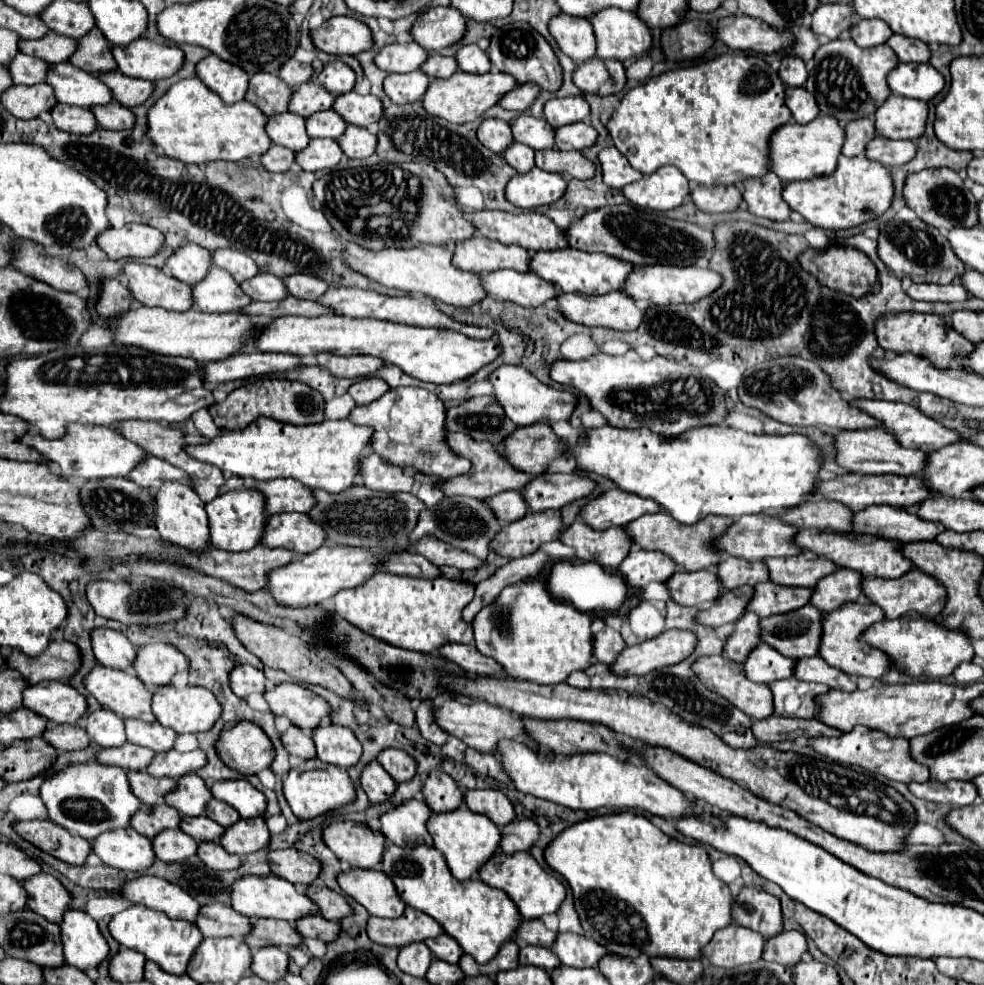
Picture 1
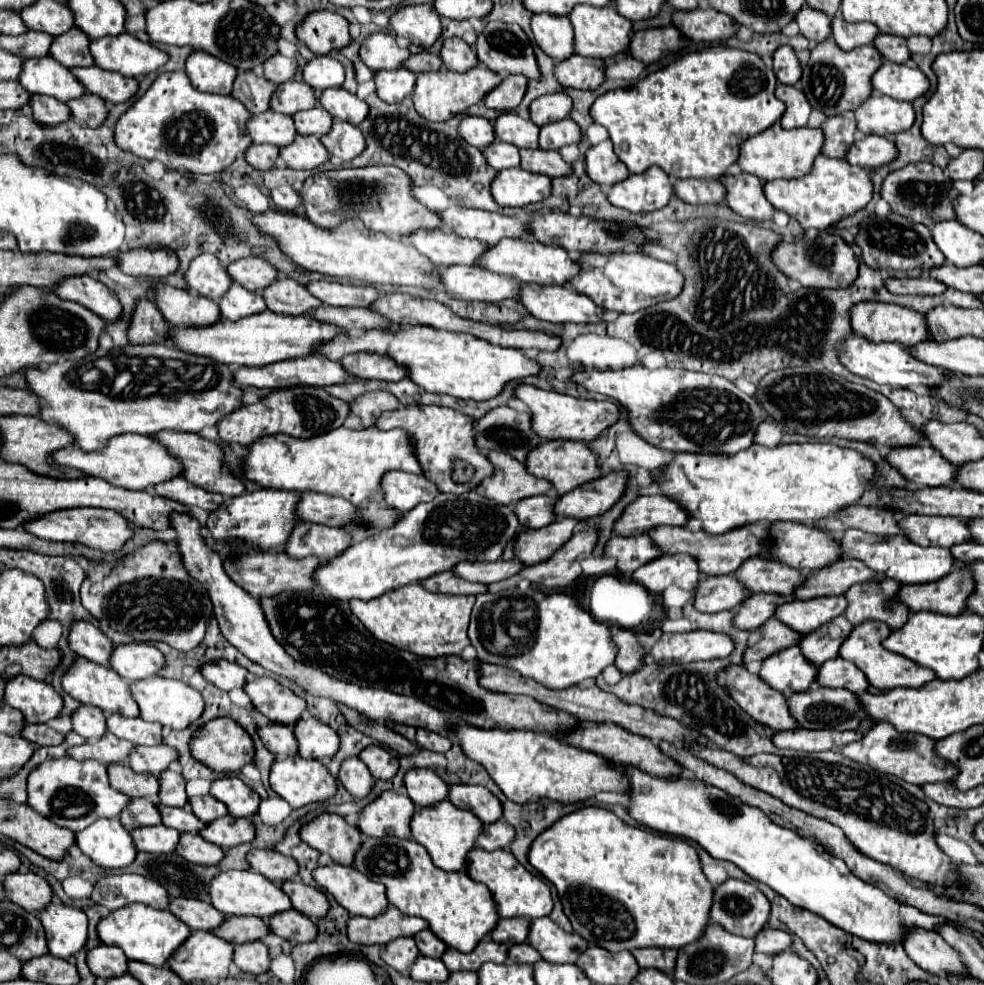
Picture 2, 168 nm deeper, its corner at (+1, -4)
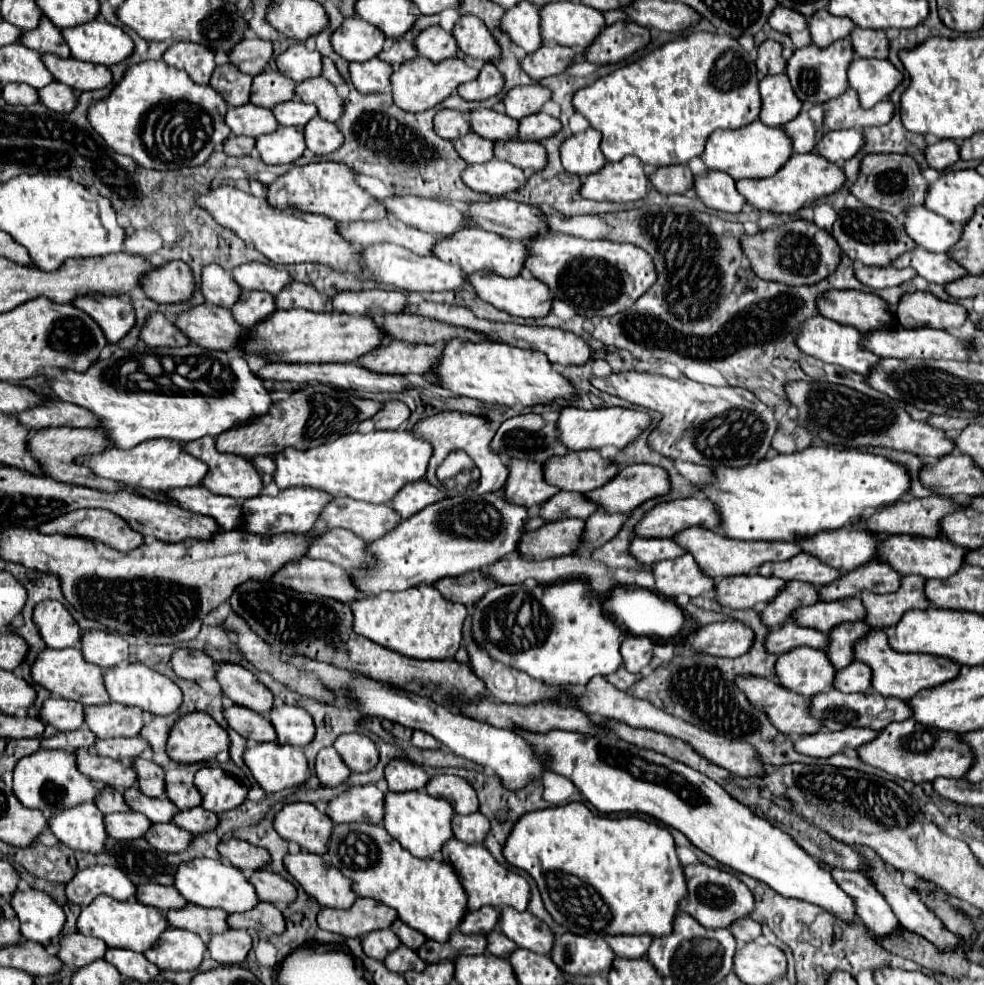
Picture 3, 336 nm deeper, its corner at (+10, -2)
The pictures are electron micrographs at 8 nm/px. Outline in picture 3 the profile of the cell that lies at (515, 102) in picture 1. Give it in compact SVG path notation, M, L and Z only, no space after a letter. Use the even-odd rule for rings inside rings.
M484 63L480 69L480 75L470 83L462 83L456 91L466 101L482 101L498 95L502 87L504 87L502 73L492 63Z

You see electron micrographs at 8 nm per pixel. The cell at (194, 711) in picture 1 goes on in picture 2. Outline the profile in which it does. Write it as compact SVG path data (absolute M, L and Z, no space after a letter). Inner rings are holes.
M149 677L143 681L133 681L131 691L141 709L143 719L161 723L171 729L187 729L191 723L195 723L203 715L203 709L205 709L203 695L199 695L199 691L185 685L183 681L175 681L175 679Z

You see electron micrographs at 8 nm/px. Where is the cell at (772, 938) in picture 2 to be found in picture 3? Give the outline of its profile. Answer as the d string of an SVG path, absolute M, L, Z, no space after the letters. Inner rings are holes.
M746 917L742 921L734 921L734 925L730 925L730 933L734 935L734 939L736 939L738 945L746 945L750 941L756 941L762 935L760 923L756 923L750 917Z

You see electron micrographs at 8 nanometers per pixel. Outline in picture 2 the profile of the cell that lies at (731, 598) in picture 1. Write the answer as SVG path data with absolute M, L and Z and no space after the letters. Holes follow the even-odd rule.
M751 593L741 605L735 615L735 627L743 627L747 631L757 629L763 625L769 617L773 617L773 611L777 605L785 603L793 597L783 597L777 593Z

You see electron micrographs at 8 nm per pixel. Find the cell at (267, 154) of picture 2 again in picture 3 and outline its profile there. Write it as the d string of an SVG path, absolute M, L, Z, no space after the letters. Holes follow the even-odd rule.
M232 135L230 139L224 141L224 153L232 155L232 157L242 157L242 155L250 155L250 151L254 149L256 141L252 137L238 137Z

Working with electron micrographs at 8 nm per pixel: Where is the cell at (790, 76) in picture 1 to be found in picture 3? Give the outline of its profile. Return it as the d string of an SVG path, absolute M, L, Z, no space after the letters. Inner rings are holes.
M768 39L758 45L758 57L756 57L756 67L762 75L778 75L784 73L786 61L782 57L782 45Z

